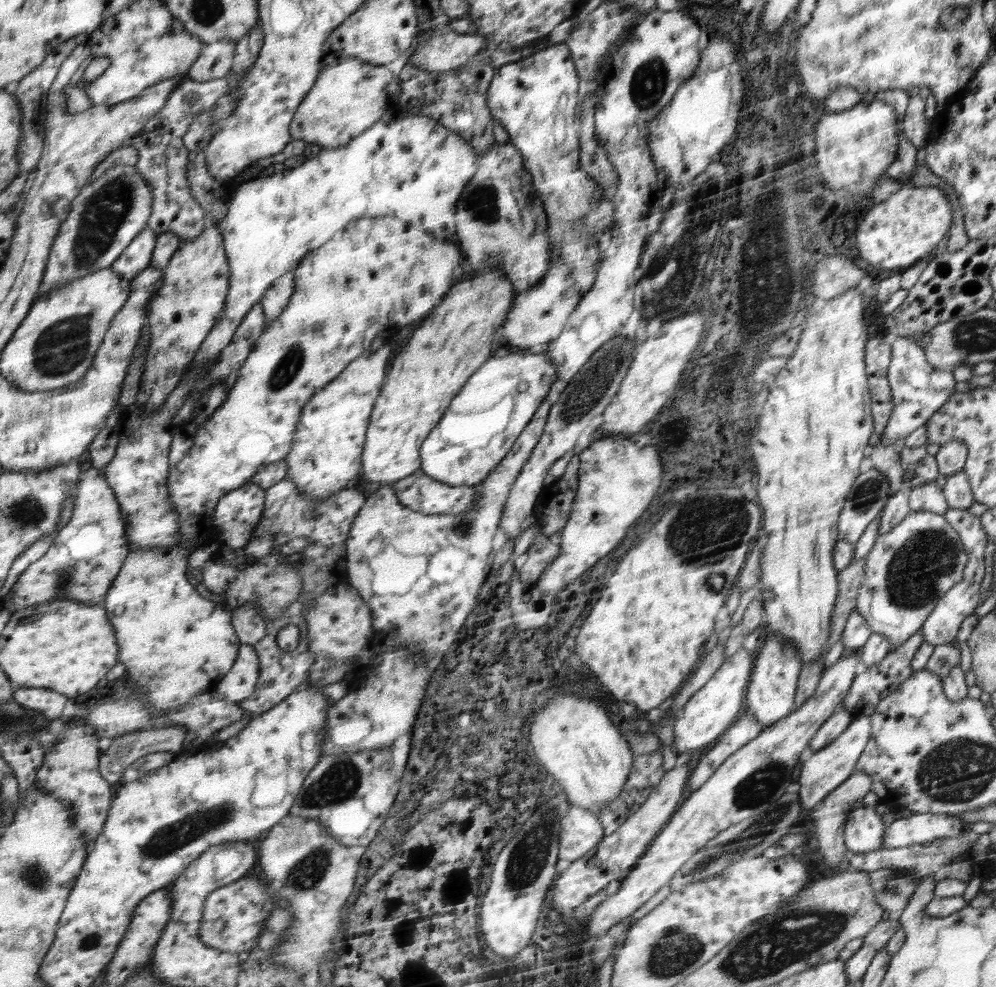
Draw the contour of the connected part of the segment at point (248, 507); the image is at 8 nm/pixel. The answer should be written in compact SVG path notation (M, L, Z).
M248 484L236 489L229 499L217 506L214 523L221 542L226 543L234 553L246 549L252 532L260 522L264 508L265 489L256 484Z

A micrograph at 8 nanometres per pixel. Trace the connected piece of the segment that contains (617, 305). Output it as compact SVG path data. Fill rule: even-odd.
M677 9L654 10L650 18L644 17L628 36L630 42L622 44L614 55L614 70L596 89L594 126L598 144L605 148L619 181L612 190L610 201L614 207L614 226L611 238L603 251L606 258L598 270L597 282L581 297L581 302L565 324L558 338L546 343L546 353L557 367L559 380L569 381L597 353L616 336L626 324L635 292L630 290L630 276L641 264L640 254L648 242L647 218L649 210L658 199L657 169L648 145L647 124L672 100L677 88L694 74L700 60L698 38L702 30L690 22Z

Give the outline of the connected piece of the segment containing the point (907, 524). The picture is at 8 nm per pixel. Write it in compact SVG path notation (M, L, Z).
M928 510L910 512L889 534L880 535L864 558L865 573L856 597L856 611L865 617L873 632L888 638L891 650L896 650L920 632L925 620L937 609L937 603L962 580L967 561L960 536L950 527L945 515Z

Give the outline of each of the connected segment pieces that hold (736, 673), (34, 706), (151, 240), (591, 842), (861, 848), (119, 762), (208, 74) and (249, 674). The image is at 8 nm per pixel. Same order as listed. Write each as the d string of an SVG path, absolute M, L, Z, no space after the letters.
M743 648L737 650L729 659L725 659L713 678L710 678L710 681L686 702L685 708L676 714L673 722L673 746L676 747L678 754L714 742L736 720L738 712L742 710L744 694L748 694L746 686L750 680L750 672L753 672L752 660L754 660L753 651L748 652Z
M17 686L15 689L15 700L23 707L30 710L44 712L45 716L51 721L62 716L66 710L66 704L70 702L70 696L62 694L61 691L54 692L54 689L34 688L33 686Z
M151 227L143 230L142 234L133 240L133 244L111 266L112 270L133 281L151 267L159 237Z
M571 804L565 820L561 821L561 858L577 861L601 843L604 827L596 812Z
M855 802L845 826L845 846L851 854L866 854L884 848L885 827L874 809Z
M184 725L158 729L148 728L128 733L124 736L118 736L118 738L111 741L108 753L101 755L101 773L106 780L116 784L116 782L120 782L120 780L125 778L125 772L129 766L132 766L133 762L154 753L181 751L186 738L188 738L188 730Z
M226 38L206 45L189 78L197 82L209 82L227 77L232 72L236 44L238 41L230 41L230 38Z
M249 644L242 645L240 655L234 669L222 680L216 694L219 698L232 703L240 703L248 698L257 687L260 674L260 659Z

